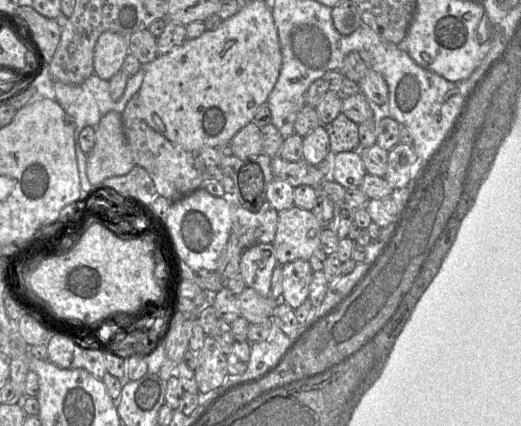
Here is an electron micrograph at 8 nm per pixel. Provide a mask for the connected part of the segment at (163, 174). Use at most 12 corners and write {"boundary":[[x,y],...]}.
{"boundary":[[138,94],[122,122],[135,165],[172,201],[204,187],[195,153],[146,124]]}

